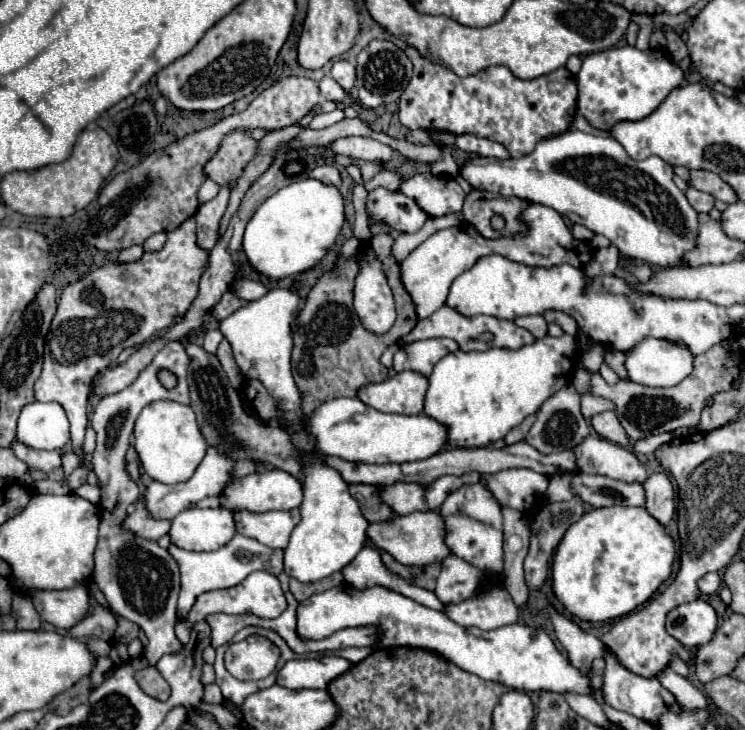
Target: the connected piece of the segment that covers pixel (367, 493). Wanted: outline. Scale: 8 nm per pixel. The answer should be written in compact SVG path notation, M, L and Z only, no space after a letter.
M352 484L350 486L350 494L360 504L362 516L368 522L384 522L384 520L388 520L392 516L392 510L374 494L374 486L368 486L368 484Z

